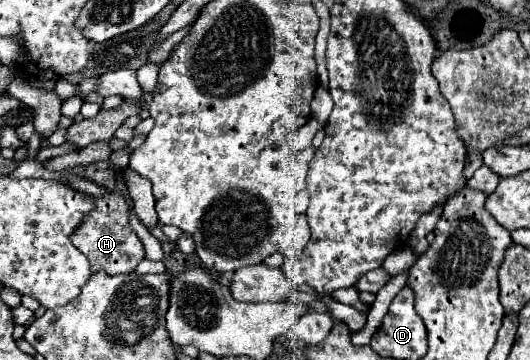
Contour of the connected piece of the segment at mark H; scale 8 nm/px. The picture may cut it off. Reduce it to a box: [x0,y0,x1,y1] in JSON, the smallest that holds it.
[71,193,145,275]

